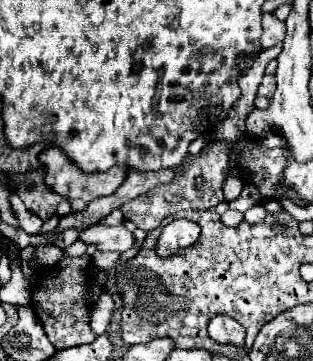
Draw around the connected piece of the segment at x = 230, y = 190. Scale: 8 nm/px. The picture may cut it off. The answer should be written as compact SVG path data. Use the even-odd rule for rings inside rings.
M229 174L227 182L225 182L225 198L231 202L231 200L239 198L241 190L243 190L243 184L241 184L241 180L237 178L237 174Z

